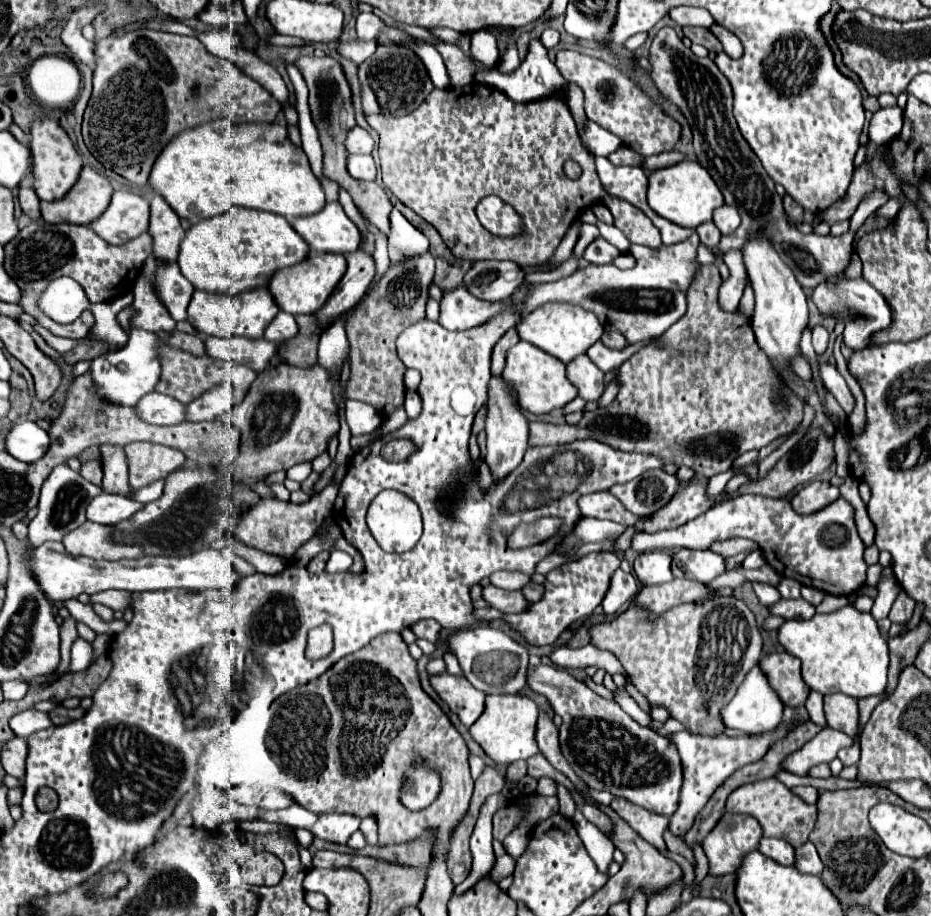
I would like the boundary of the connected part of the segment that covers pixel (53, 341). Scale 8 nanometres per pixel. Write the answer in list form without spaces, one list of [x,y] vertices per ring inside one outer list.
[[[34,326],[34,328],[36,328],[36,332],[40,332],[42,338],[44,338],[54,350],[58,350],[58,352],[72,352],[78,344],[82,344],[82,340],[72,340],[72,338],[60,338],[60,336],[54,336],[52,332],[48,332],[48,330],[42,328],[42,326]]]

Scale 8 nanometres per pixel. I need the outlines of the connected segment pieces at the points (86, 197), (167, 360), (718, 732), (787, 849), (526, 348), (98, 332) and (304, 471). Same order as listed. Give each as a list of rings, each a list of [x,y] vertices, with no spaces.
[[[84,166],[78,186],[74,186],[70,194],[64,196],[64,200],[40,204],[42,218],[48,224],[68,222],[88,226],[92,224],[92,220],[100,218],[102,212],[106,212],[112,192],[114,190],[106,176]]]
[[[166,346],[166,352],[162,352],[162,376],[160,376],[156,390],[162,394],[168,394],[168,396],[174,396],[176,400],[182,400],[184,404],[190,404],[192,400],[196,400],[204,392],[224,384],[228,378],[234,384],[234,398],[238,402],[238,400],[242,400],[242,396],[246,394],[246,390],[254,382],[254,372],[250,372],[250,368],[246,368],[246,366],[214,360],[210,356],[196,358],[196,356],[188,356],[186,352],[178,352],[178,350]]]
[[[718,596],[706,602],[686,602],[672,606],[660,616],[654,616],[648,608],[630,604],[624,612],[614,616],[612,622],[600,622],[590,626],[590,642],[598,650],[612,652],[632,678],[634,686],[648,698],[652,706],[662,706],[670,712],[670,718],[684,724],[690,734],[722,736],[726,726],[722,722],[722,708],[734,698],[746,672],[762,656],[762,632],[756,624],[756,616],[744,600],[734,596]]]
[[[764,838],[760,842],[760,848],[758,848],[764,856],[776,860],[778,864],[782,866],[794,866],[796,862],[796,854],[794,854],[794,848],[790,844],[786,844],[786,840],[776,840],[776,838]]]
[[[518,342],[514,348],[510,348],[502,376],[514,384],[520,406],[532,414],[548,414],[552,410],[564,408],[578,396],[576,386],[566,378],[566,364],[528,342]]]
[[[124,294],[116,300],[110,302],[102,302],[102,304],[92,304],[90,310],[94,314],[94,326],[88,330],[88,336],[96,336],[100,340],[106,342],[106,350],[102,356],[108,356],[116,350],[120,350],[122,346],[126,346],[128,336],[126,332],[120,328],[116,314],[132,304],[132,294]]]
[[[298,464],[298,466],[294,466],[294,468],[290,468],[290,470],[286,472],[286,478],[296,480],[296,482],[304,482],[310,472],[312,472],[310,464]]]

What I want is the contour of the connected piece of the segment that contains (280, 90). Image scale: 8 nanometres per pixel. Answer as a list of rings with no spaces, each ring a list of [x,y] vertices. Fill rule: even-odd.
[[[230,48],[228,60],[232,64],[236,64],[244,74],[248,74],[256,82],[260,82],[272,94],[282,105],[282,111],[284,116],[286,116],[286,120],[288,120],[288,124],[298,124],[298,114],[289,103],[287,86],[284,80],[280,78],[280,74],[270,64],[266,64],[252,50],[246,50],[246,48]],[[285,105],[288,106],[285,108]]]

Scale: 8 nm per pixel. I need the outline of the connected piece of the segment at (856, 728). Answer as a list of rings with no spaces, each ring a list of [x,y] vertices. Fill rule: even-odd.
[[[846,694],[824,696],[824,712],[828,726],[840,732],[846,732],[850,738],[858,738],[860,734],[860,712],[858,700]]]

